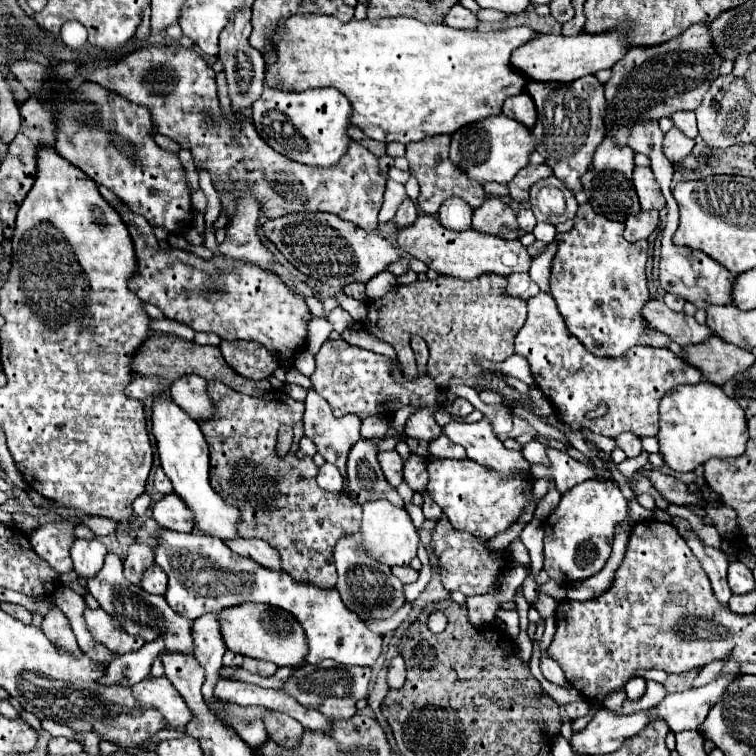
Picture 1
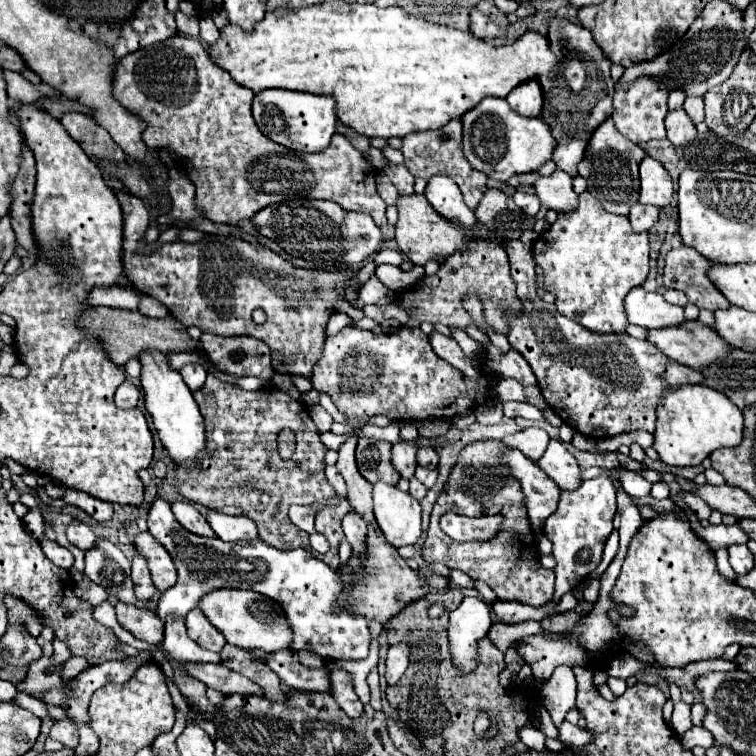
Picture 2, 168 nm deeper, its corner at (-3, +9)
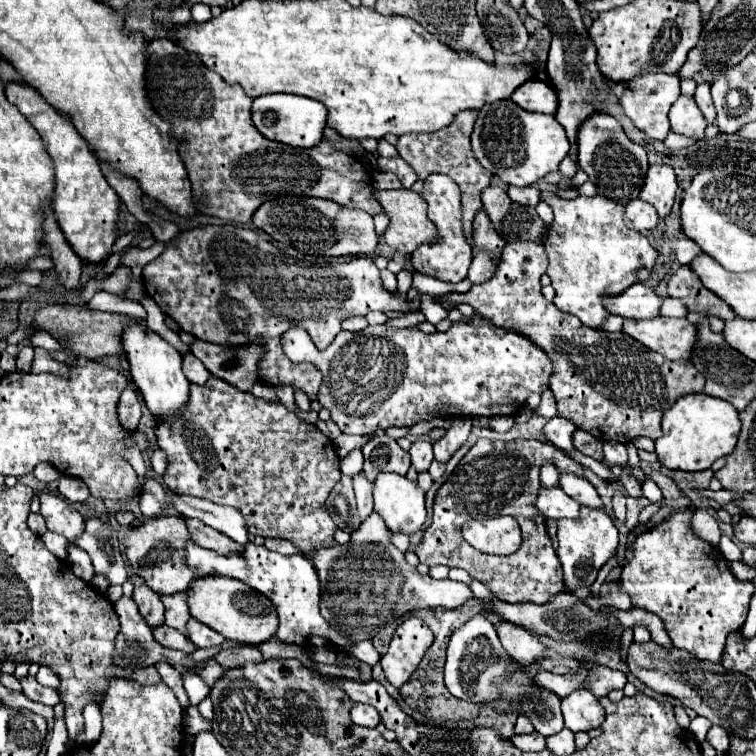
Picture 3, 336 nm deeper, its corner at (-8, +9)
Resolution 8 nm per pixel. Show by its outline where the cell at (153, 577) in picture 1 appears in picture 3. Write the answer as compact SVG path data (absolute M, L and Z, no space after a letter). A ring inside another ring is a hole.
M160 516L150 518L138 528L130 528L124 536L126 562L132 566L134 574L140 576L156 594L186 592L188 584L194 580L194 572L186 564L186 542L190 532L184 518L178 516Z

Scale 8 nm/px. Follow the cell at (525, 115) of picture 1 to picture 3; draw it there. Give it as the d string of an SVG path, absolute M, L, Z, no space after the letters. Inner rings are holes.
M528 80L520 88L514 90L512 100L528 110L528 112L542 112L542 114L554 114L558 108L558 94L556 90L542 82L542 80Z

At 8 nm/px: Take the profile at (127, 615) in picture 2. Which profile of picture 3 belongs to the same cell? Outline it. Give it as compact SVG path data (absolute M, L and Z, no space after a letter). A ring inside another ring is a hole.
M168 626L156 628L156 630L154 630L154 638L156 638L162 646L172 648L172 650L180 650L180 652L186 652L186 654L190 654L190 652L196 650L196 646L194 646L182 632L176 632L176 630L168 628Z

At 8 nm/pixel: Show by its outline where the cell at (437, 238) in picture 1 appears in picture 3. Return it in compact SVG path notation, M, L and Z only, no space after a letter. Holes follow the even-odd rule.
M402 188L402 190L374 190L374 196L380 202L380 206L384 208L384 214L390 218L390 224L384 232L384 240L396 252L408 256L420 244L430 242L430 240L436 238L436 228L426 216L426 204L424 204L424 200L420 200L420 194Z

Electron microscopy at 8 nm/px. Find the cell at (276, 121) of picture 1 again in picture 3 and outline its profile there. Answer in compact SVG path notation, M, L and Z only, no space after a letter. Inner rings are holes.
M268 94L252 102L252 122L256 130L270 140L298 148L312 148L322 140L322 130L326 128L326 108L312 98L294 94Z

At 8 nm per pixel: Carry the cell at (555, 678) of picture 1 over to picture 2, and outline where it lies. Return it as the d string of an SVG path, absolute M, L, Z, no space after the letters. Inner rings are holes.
M557 666L551 678L543 684L543 700L545 708L551 714L555 726L565 720L569 708L575 706L575 674L571 666Z

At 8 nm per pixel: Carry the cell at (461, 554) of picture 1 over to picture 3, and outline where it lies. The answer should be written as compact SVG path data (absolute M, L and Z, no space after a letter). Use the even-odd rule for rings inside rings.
M480 438L436 492L432 524L424 530L420 544L414 548L420 562L426 566L446 564L450 568L462 568L504 602L546 604L554 594L562 592L562 566L552 548L546 520L536 508L536 498L540 492L540 468L546 462L554 464L558 472L584 478L584 468L552 444L540 440L492 442L488 438ZM508 510L516 510L516 520L522 526L522 546L516 554L488 556L464 542L460 530L466 520L470 520L468 516L472 516L472 520L500 514L512 516ZM454 516L462 516L462 520L454 520Z

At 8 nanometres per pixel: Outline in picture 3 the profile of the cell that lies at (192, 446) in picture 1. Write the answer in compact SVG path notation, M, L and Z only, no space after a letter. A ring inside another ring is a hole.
M138 322L136 324L128 324L122 330L122 348L124 348L124 356L130 364L130 376L132 382L136 384L138 392L142 394L146 406L150 408L150 412L154 414L156 420L170 420L172 414L182 412L184 404L188 402L188 388L190 382L186 380L186 376L182 374L182 354L170 346L162 336L158 336L156 332L142 328Z

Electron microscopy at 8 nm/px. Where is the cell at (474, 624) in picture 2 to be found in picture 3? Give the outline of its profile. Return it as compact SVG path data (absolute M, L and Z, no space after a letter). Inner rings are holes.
M484 614L474 616L470 622L466 622L460 630L454 632L448 644L448 658L446 658L446 670L444 670L444 684L450 690L452 696L476 702L482 708L490 708L496 714L524 714L530 716L530 722L534 730L542 736L558 734L564 728L562 710L560 710L560 696L556 696L550 690L544 690L534 684L534 680L528 676L528 668L520 666L516 672L508 674L508 662L512 658L500 644L494 628L486 620Z

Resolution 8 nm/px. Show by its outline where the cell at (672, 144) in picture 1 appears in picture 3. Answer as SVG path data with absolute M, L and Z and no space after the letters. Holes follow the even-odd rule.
M680 94L680 98L670 108L670 126L676 134L704 138L704 128L708 126L708 122L696 106L694 98Z

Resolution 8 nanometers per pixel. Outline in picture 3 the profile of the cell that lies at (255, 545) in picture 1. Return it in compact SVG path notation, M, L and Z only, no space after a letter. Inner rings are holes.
M174 494L170 504L174 510L184 516L184 518L196 518L204 522L206 526L230 536L234 542L248 544L248 530L244 528L244 516L236 512L236 508L220 506L204 498L194 498L194 496L178 496Z

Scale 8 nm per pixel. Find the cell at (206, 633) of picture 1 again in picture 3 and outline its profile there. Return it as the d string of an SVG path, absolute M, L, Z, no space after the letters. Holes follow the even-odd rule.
M190 618L188 624L186 624L186 628L188 628L188 638L196 644L196 648L220 646L220 644L224 644L224 640L226 640L222 634L214 632L212 628L208 628L206 624L198 622L196 618Z

